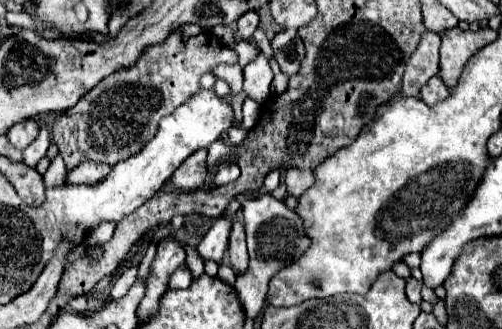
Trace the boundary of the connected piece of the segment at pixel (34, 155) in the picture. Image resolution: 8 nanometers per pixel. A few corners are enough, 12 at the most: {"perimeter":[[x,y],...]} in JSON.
{"perimeter":[[49,129],[23,149],[25,165],[35,167],[49,147]]}

